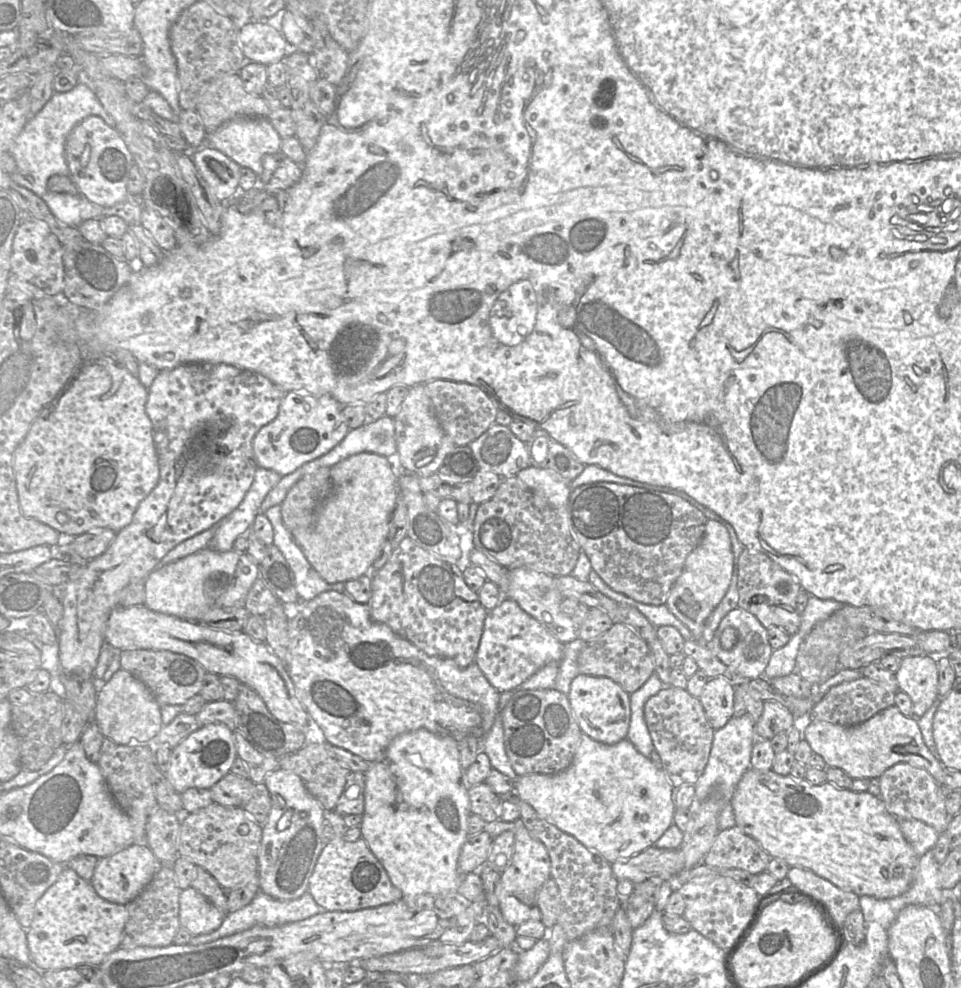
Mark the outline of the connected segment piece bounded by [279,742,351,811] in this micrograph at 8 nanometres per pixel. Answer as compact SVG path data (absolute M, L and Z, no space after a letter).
M307 742L300 750L279 758L279 768L292 771L303 781L308 792L325 811L333 811L351 772L330 754L326 742Z

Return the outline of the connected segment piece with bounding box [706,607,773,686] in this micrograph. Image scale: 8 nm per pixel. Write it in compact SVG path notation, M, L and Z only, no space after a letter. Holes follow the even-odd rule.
M740 607L734 608L723 617L715 630L713 639L706 645L728 667L730 679L734 686L740 683L748 683L751 679L760 678L764 674L773 652L769 644L766 627L753 614ZM727 627L733 627L737 630L737 642L729 650L722 649L720 645L721 634Z

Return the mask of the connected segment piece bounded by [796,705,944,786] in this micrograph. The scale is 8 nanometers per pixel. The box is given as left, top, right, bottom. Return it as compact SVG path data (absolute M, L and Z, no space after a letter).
M892 705L865 722L853 726L841 726L826 721L815 721L806 718L796 718L801 726L802 738L810 745L812 751L823 757L827 766L840 768L852 779L879 778L891 766L905 762L914 767L925 769L941 786L943 786L944 766L926 746L921 730L915 717L906 717L896 705Z

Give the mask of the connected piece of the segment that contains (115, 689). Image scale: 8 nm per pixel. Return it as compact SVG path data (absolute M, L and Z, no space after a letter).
M120 668L96 696L94 722L103 736L116 744L147 744L163 726L160 711L160 706L150 690L129 672Z

